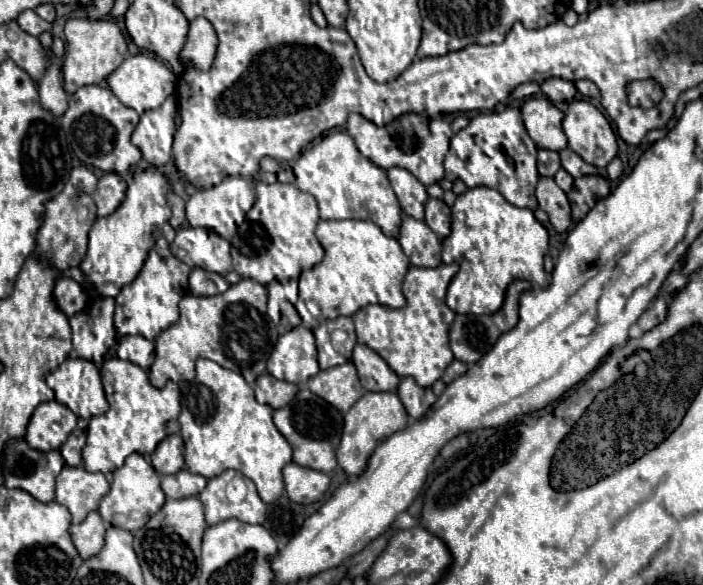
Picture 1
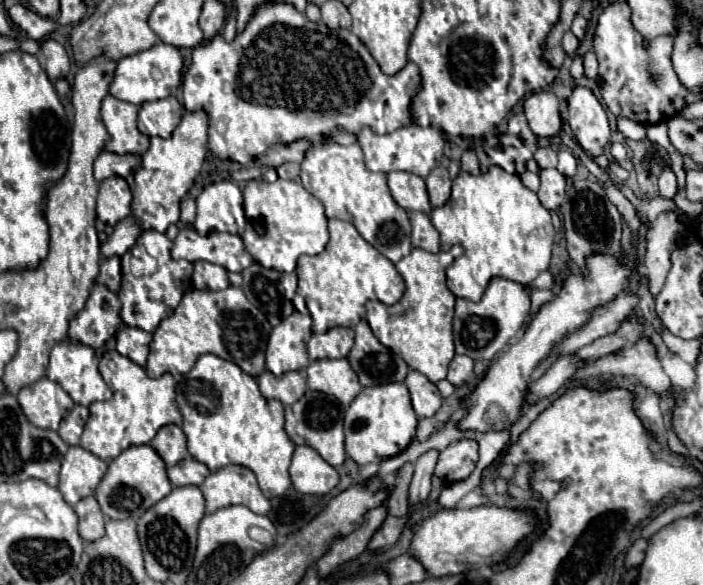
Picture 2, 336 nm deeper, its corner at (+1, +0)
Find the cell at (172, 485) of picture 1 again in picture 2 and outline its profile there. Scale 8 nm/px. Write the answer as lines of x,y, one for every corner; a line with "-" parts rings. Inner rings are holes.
190,455
182,459
180,463
176,463
174,467
168,467
168,477
174,487
200,485
208,475
210,475
210,469

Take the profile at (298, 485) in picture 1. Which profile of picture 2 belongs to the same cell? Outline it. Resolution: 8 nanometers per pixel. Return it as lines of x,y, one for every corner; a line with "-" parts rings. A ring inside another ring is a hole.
298,445
294,449
290,477
294,489
308,495
326,495
340,479
338,471
308,445

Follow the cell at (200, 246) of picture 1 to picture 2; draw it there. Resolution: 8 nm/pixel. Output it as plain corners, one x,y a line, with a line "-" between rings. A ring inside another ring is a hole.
194,227
180,229
172,247
174,259
186,261
210,261
226,267
228,272
241,272
253,262
251,255
242,245
240,235
223,232
211,232
200,236

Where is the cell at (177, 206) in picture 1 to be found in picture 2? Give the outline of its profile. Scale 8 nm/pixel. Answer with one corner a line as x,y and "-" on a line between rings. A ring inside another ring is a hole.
186,195
180,203
180,221
182,223
194,223
194,217
196,217
196,203
190,195

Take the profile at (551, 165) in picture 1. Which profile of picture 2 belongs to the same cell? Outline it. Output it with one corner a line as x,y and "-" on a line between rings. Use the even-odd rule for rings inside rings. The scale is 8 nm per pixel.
544,143
544,145
540,145
538,151
534,153
534,159
536,159
536,163
540,165
540,169
548,169
548,167
556,167
556,163
558,163
556,155
558,155
556,149

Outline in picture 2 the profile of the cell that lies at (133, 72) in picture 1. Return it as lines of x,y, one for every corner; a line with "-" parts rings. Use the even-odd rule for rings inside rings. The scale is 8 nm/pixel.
156,43
154,47
146,51
120,59
114,81
110,85
110,95
114,95
116,99
134,103
134,105
164,99
172,95
172,91
178,89
178,85
182,83
182,67
184,67
184,57
178,47
168,45
168,43

